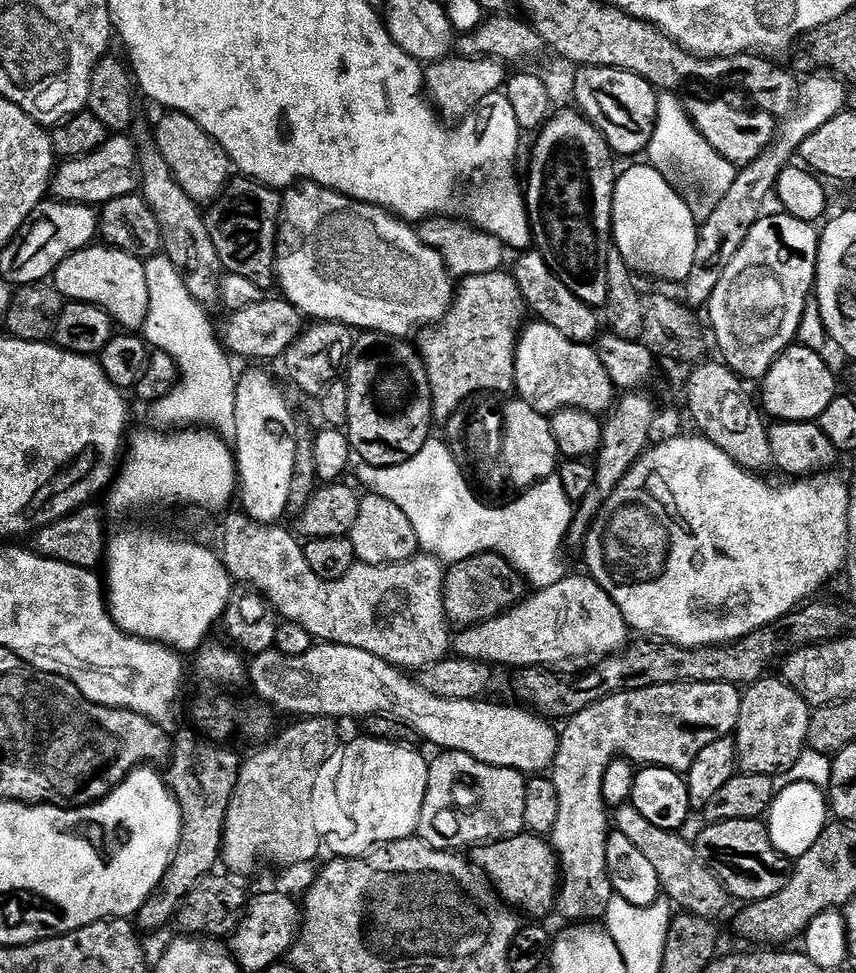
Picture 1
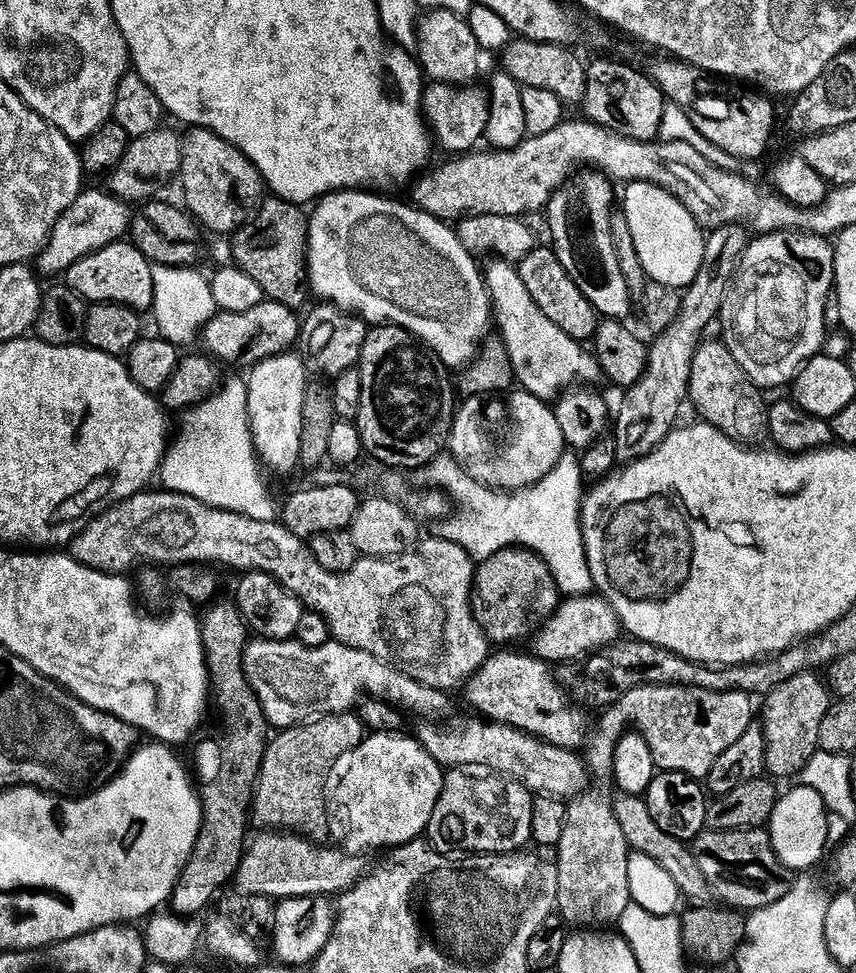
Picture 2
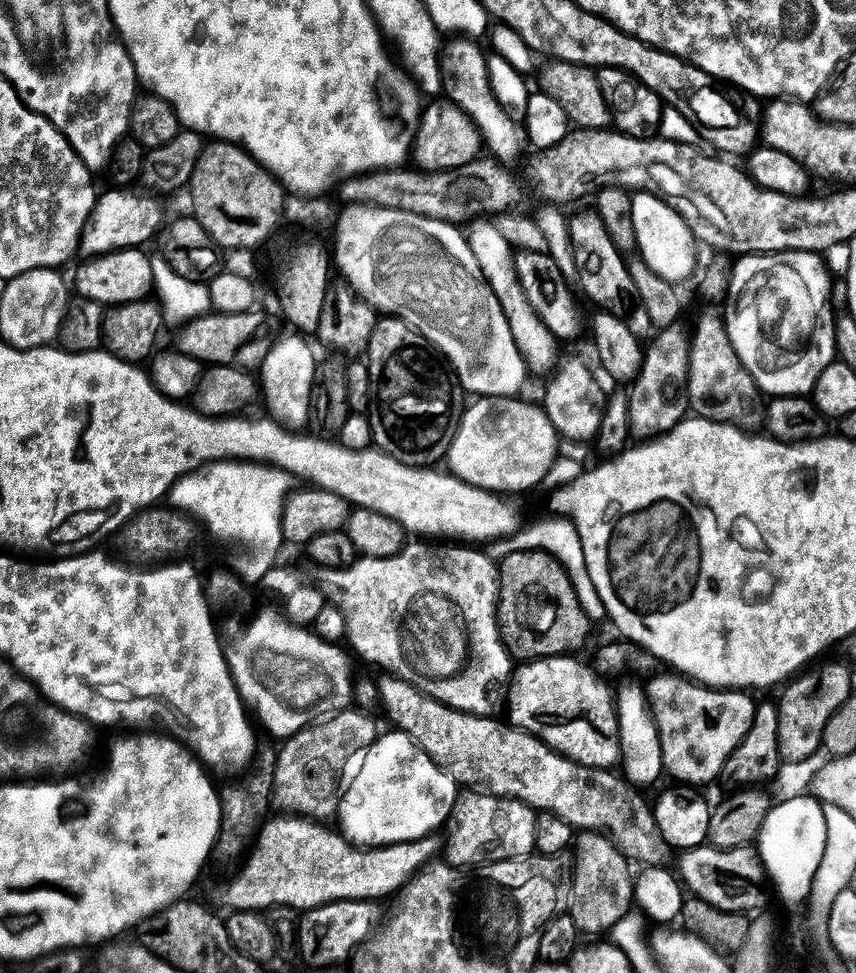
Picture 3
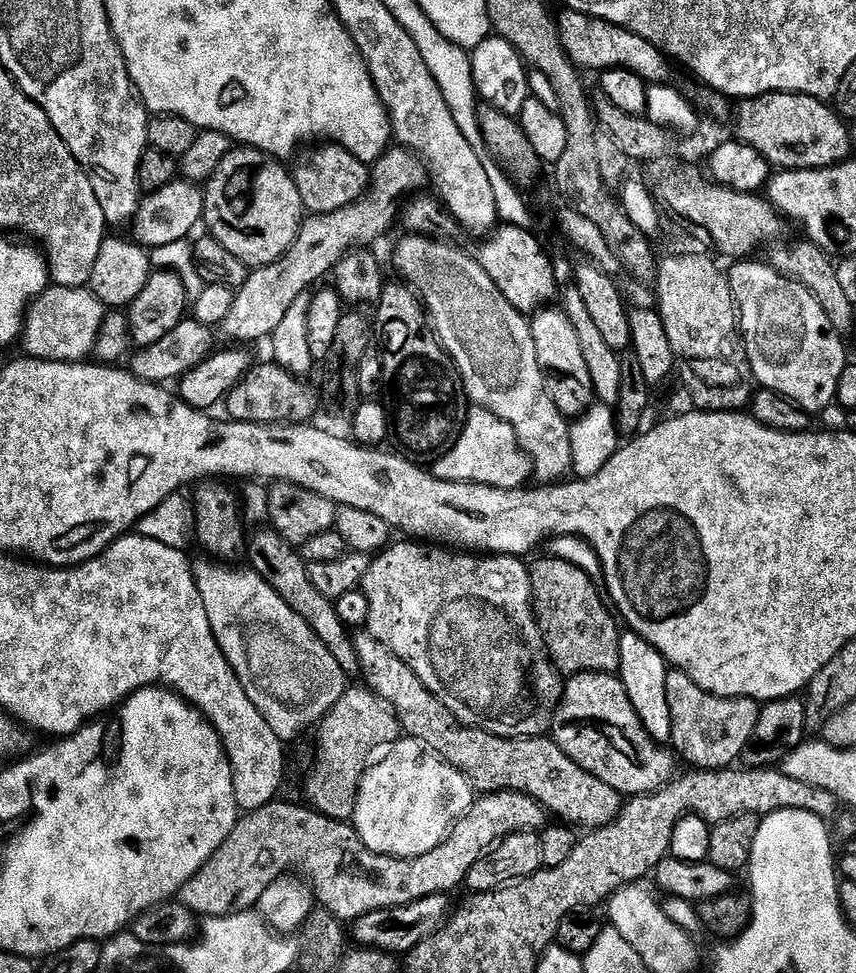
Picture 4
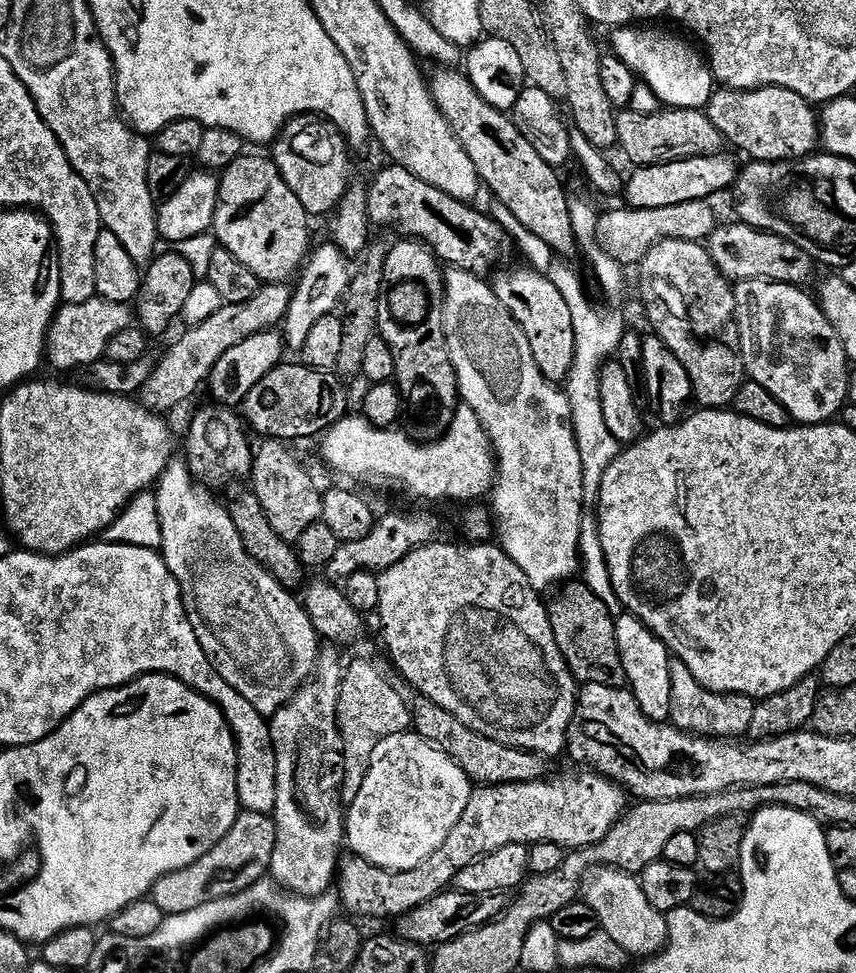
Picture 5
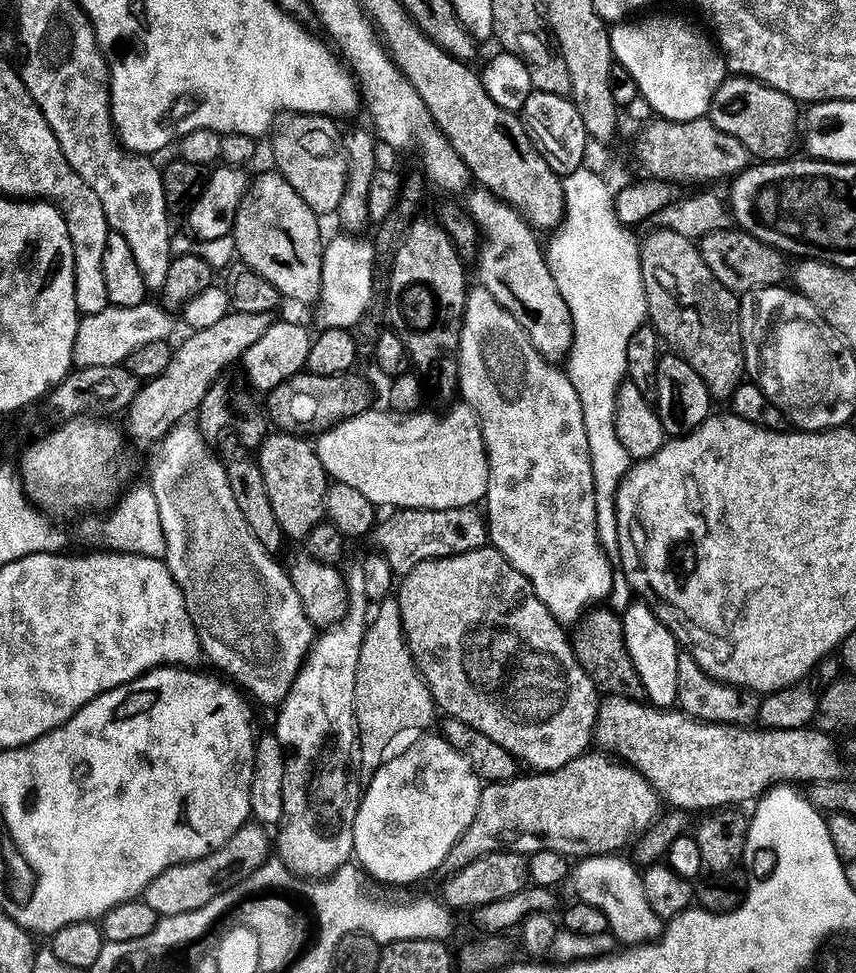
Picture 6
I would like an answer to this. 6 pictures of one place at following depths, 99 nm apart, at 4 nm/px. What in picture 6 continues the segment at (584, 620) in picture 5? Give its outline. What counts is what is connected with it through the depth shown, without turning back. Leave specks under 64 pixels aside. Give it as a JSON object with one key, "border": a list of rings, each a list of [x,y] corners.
{"border":[[[595,611],[587,617],[583,625],[584,634],[574,642],[576,659],[586,670],[586,674],[596,683],[597,689],[605,697],[617,696],[622,700],[637,702],[645,699],[642,678],[630,658],[630,650],[624,637],[624,622],[619,615],[612,612]]]}

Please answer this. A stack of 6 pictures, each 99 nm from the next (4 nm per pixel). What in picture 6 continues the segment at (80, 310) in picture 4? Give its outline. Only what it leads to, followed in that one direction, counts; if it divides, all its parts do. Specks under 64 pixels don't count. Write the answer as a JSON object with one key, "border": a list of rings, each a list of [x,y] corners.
{"border":[[[146,302],[138,307],[109,307],[98,315],[83,317],[75,340],[73,363],[79,368],[123,365],[131,355],[158,341],[169,341],[176,328],[173,318],[162,308]]]}

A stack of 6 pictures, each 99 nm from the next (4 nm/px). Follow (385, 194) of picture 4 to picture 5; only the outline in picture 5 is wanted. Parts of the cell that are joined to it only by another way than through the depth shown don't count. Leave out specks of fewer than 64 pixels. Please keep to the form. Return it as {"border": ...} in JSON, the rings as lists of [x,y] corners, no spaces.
{"border":[[[287,283],[268,284],[261,287],[254,299],[244,304],[225,303],[214,318],[185,331],[185,336],[169,350],[160,366],[153,369],[152,376],[138,393],[144,407],[157,414],[168,414],[171,408],[186,403],[199,390],[200,383],[211,377],[216,363],[228,350],[234,350],[251,336],[275,329],[292,304],[292,292],[288,287]]]}

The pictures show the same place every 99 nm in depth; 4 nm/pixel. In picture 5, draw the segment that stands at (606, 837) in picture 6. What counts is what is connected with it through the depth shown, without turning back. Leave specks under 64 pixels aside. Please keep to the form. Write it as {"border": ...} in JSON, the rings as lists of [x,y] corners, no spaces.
{"border":[[[587,770],[588,772],[580,772],[577,776],[560,776],[557,780],[553,778],[541,778],[534,782],[526,782],[525,784],[494,784],[491,786],[484,786],[479,789],[473,795],[472,800],[468,803],[468,809],[464,812],[464,816],[458,822],[458,826],[449,836],[446,841],[435,854],[432,855],[431,860],[427,864],[421,864],[419,868],[414,870],[406,870],[405,872],[388,872],[384,868],[374,866],[370,861],[363,860],[361,856],[352,854],[341,863],[338,869],[338,888],[340,884],[340,890],[338,889],[339,897],[342,899],[343,907],[349,908],[353,912],[351,915],[356,916],[400,916],[400,918],[407,917],[409,912],[413,912],[416,908],[421,908],[426,902],[430,902],[436,896],[440,896],[443,892],[449,891],[456,883],[456,875],[462,870],[466,870],[471,864],[475,864],[476,861],[481,860],[483,856],[489,856],[494,854],[498,850],[502,850],[506,846],[514,846],[515,844],[553,844],[554,846],[562,846],[566,850],[579,850],[581,848],[589,848],[602,842],[615,826],[621,820],[621,817],[628,812],[630,808],[630,796],[627,791],[621,785],[617,784],[616,781],[608,779],[606,776],[601,776],[599,772],[595,770]]]}

